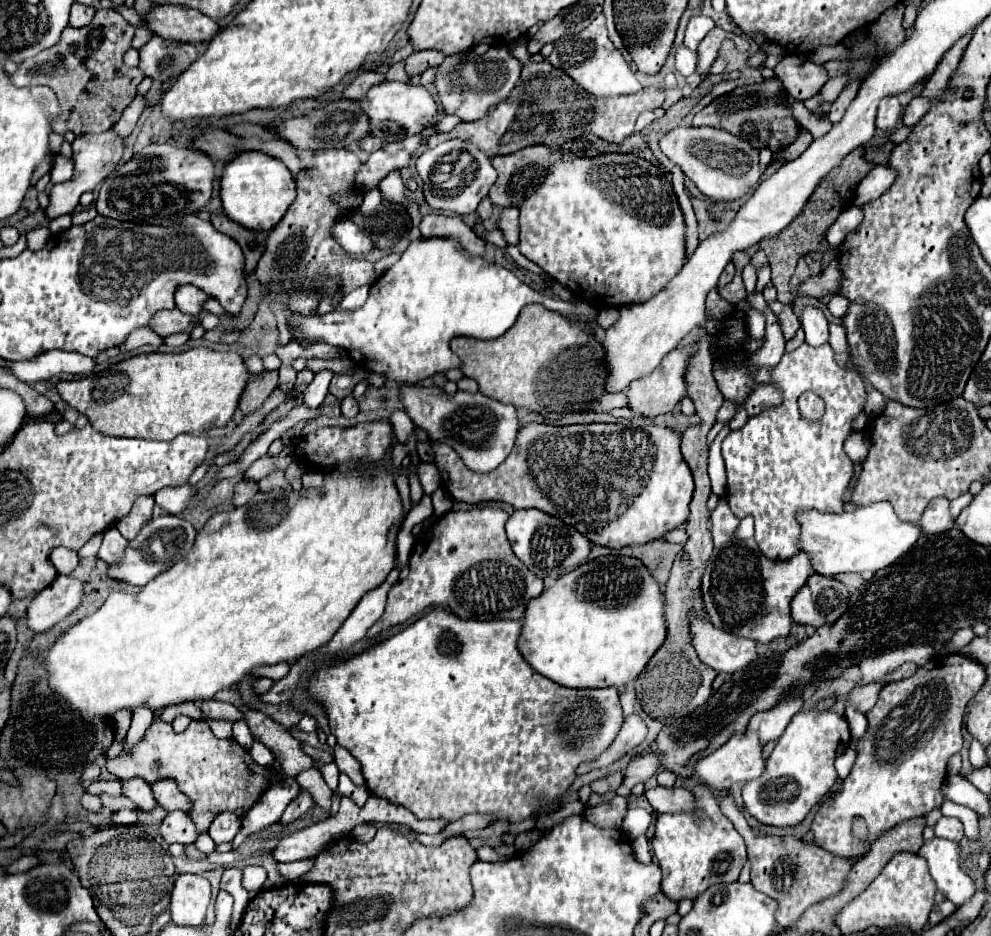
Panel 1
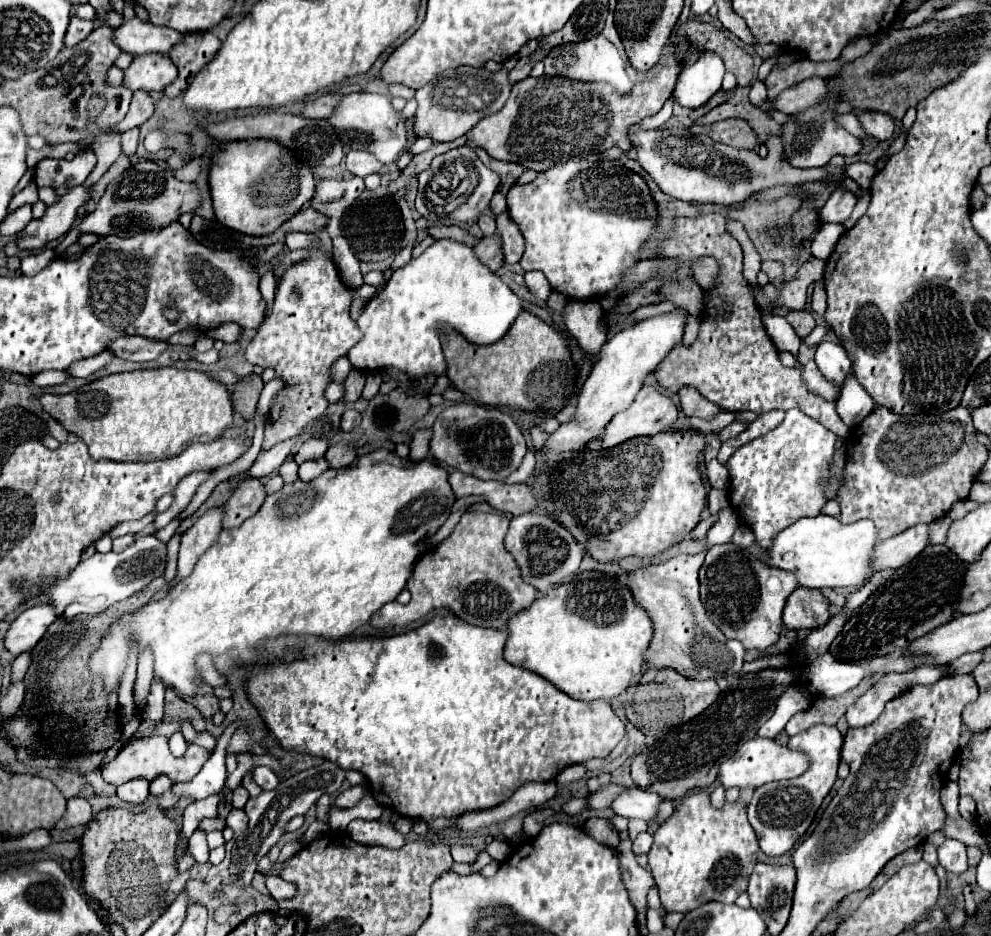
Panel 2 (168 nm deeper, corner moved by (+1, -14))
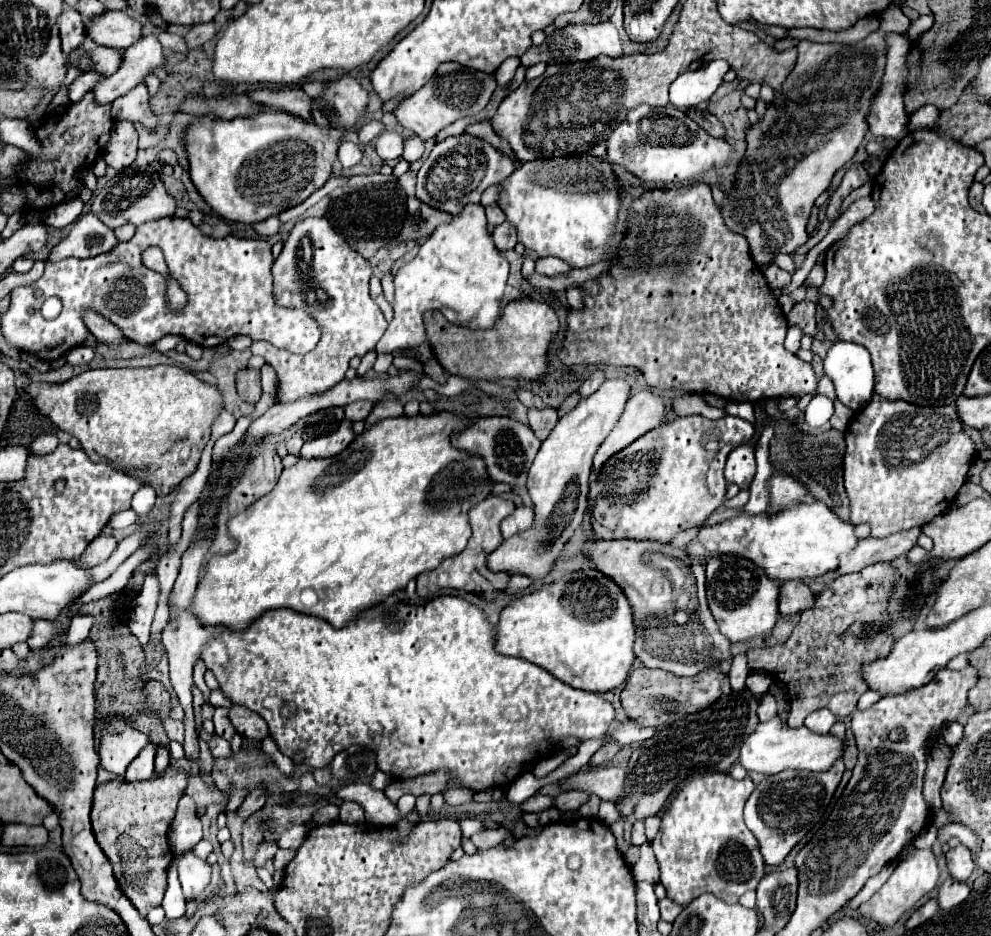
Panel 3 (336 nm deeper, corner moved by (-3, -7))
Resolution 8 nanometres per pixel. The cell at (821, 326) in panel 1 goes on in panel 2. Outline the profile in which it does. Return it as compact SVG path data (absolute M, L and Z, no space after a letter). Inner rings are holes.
M820 342L816 346L816 364L818 364L820 372L826 378L836 380L838 386L842 386L846 374L852 372L852 362L850 362L846 350L834 342Z

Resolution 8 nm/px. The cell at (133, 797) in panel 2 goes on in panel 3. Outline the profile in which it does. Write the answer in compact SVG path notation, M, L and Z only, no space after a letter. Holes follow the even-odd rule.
M148 745L144 753L140 753L132 763L130 769L126 769L126 781L144 781L154 773L154 753L156 749Z

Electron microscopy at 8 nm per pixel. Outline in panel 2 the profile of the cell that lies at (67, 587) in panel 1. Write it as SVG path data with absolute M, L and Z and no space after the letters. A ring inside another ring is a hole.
M44 602L38 606L30 606L10 624L4 638L4 646L14 656L28 652L38 644L38 640L46 634L48 626L54 624L56 620L58 620L58 614L54 612L52 604Z

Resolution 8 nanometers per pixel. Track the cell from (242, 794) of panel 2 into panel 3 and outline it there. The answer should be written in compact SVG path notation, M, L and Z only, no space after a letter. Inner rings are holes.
M214 735L208 741L208 747L210 747L210 753L212 753L214 759L218 759L218 757L230 757L232 755L232 749L230 749L228 741L222 739L222 737L218 737L218 735Z

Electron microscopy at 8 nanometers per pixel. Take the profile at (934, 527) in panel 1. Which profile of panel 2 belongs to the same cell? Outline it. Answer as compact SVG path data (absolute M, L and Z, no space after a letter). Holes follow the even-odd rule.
M918 524L902 534L896 534L894 538L882 540L874 550L874 566L878 570L882 568L898 568L910 560L914 560L928 544L928 524Z

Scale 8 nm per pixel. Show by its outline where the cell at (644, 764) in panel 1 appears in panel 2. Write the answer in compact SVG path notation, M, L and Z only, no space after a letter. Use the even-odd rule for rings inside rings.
M620 784L604 786L602 790L598 790L598 792L594 792L594 794L588 796L588 806L590 806L590 808L596 808L596 810L610 808L612 800L616 800L616 796L620 796L622 790L626 790L626 786L620 786Z

